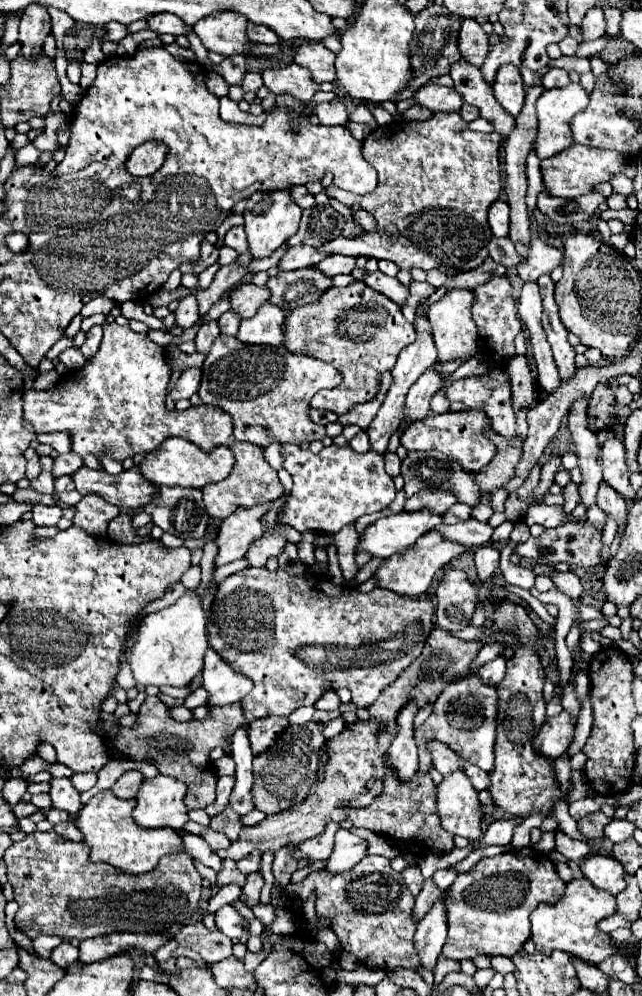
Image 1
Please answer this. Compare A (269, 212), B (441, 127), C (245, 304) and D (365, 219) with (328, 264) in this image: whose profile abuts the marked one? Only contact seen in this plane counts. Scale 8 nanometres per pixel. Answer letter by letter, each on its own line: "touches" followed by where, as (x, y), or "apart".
A: apart
B: touches (335, 254)
C: apart
D: apart

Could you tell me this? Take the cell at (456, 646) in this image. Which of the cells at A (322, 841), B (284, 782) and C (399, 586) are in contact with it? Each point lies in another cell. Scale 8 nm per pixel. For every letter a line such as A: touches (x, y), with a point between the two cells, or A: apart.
A: touches (317, 834)
B: touches (287, 808)
C: apart

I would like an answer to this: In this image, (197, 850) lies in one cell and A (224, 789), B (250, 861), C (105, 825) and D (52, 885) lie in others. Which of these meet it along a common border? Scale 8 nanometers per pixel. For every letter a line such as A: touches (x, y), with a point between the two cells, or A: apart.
A: apart
B: apart
C: touches (181, 839)
D: touches (189, 855)

